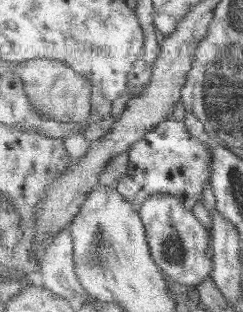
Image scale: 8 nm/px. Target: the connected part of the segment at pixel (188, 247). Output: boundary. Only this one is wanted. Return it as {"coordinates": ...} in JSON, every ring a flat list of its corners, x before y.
{"coordinates":[[170,194,152,196,138,207,147,225,147,237,151,245,152,256,158,262,162,271,175,282,185,285,199,285,215,270,212,240,209,236,212,231,207,231,201,221,187,210,182,202]]}

